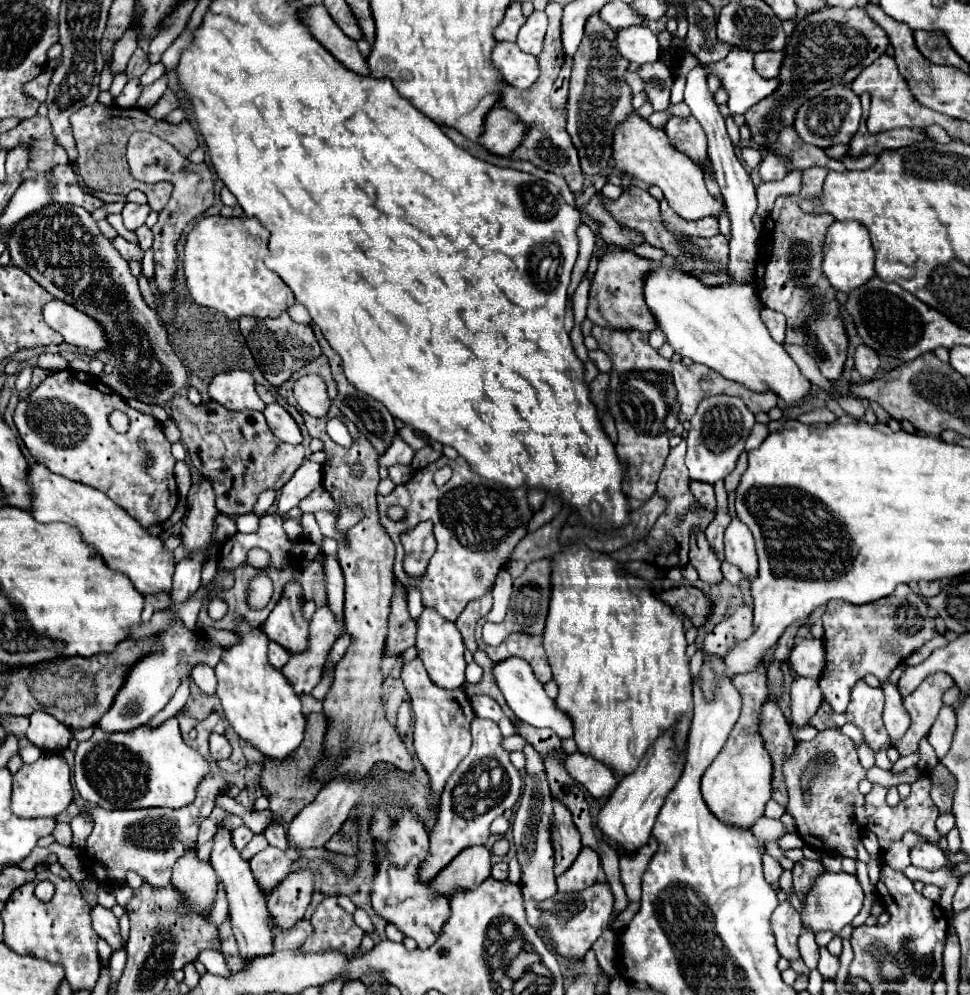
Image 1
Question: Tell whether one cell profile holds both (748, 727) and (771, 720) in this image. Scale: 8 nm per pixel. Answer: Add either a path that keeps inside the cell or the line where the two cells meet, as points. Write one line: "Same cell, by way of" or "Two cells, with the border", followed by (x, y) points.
Two cells, with the border (767, 700), (762, 707), (759, 732), (762, 739), (764, 739), (764, 745), (773, 763), (772, 799)

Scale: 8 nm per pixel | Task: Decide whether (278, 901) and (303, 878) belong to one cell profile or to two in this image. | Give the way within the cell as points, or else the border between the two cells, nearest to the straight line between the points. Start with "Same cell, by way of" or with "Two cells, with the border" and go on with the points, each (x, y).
Same cell, by way of (291, 887)

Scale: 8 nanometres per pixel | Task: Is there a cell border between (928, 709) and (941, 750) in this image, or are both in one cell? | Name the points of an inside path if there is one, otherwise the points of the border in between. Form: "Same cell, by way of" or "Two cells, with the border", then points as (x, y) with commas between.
Two cells, with the border (927, 737), (940, 709), (945, 705)

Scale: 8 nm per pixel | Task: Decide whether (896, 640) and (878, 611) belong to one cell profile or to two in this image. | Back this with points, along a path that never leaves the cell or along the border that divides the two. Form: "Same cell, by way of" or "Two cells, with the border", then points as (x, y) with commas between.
Same cell, by way of (893, 639)

